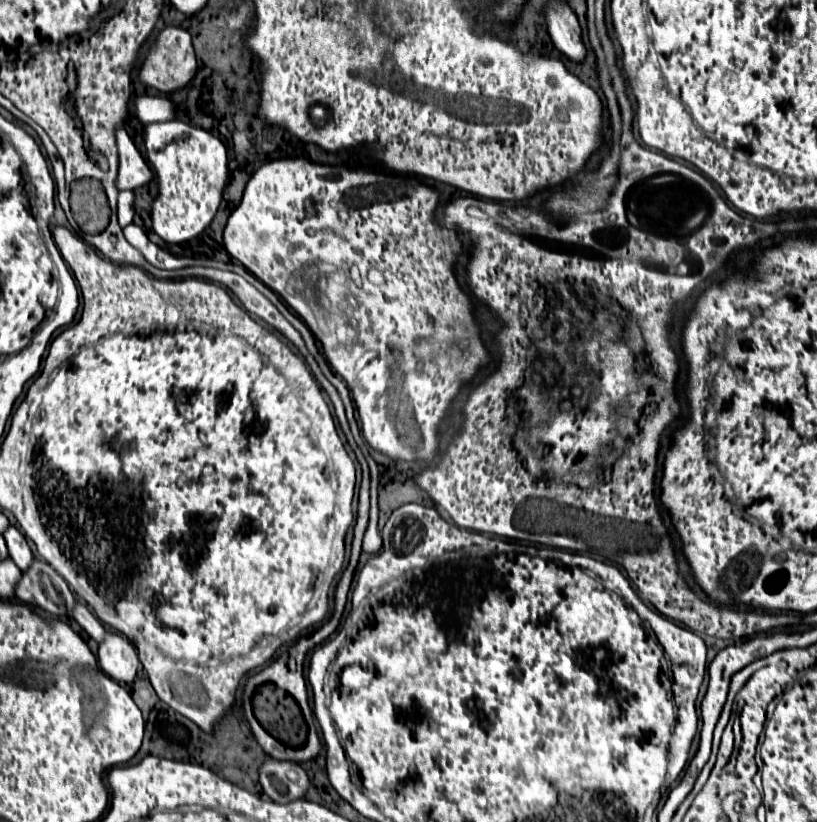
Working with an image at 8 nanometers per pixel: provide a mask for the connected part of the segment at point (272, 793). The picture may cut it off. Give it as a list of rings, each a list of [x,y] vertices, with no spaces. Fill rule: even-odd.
[[[266,757],[258,769],[258,781],[264,793],[276,803],[302,799],[308,789],[306,771],[294,761],[278,761]]]

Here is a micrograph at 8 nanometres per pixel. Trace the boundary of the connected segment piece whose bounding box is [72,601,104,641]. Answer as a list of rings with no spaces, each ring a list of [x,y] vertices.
[[[80,601],[74,603],[72,617],[94,641],[100,641],[100,637],[104,637],[104,625],[88,611],[88,607],[84,603],[80,603]]]

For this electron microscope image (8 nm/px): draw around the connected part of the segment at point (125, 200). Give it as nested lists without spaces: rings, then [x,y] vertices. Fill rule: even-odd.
[[[120,191],[118,195],[118,223],[126,227],[132,223],[134,217],[134,193],[132,191]]]

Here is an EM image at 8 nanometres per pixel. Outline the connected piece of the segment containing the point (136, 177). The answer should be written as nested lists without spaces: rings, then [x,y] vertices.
[[[118,127],[116,129],[116,147],[118,147],[118,177],[116,187],[118,189],[136,189],[146,185],[152,179],[152,171],[148,169],[148,163],[128,137],[128,133]]]

